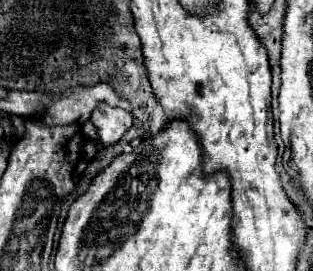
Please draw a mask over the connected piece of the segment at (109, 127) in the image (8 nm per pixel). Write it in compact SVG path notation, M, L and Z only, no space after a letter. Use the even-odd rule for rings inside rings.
M98 104L98 108L92 112L90 122L96 126L98 138L104 146L114 144L122 138L122 134L132 126L132 114L124 108L112 108L108 104Z

